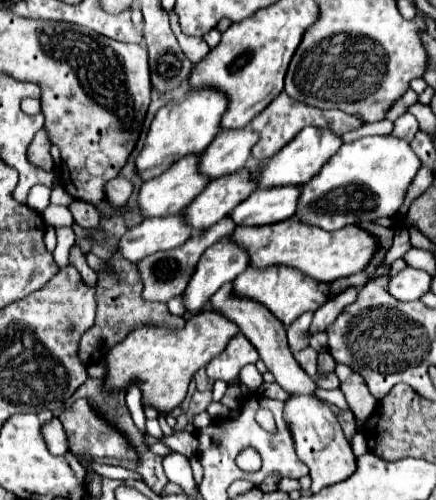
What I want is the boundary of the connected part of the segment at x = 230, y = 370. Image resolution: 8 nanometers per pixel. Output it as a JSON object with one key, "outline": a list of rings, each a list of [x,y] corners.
{"outline":[[[239,333],[229,341],[225,351],[221,355],[217,355],[217,359],[209,361],[207,375],[213,381],[221,379],[221,381],[229,383],[239,375],[241,367],[245,367],[249,363],[255,363],[257,359],[259,359],[257,349],[249,343],[249,339],[243,333]]]}

